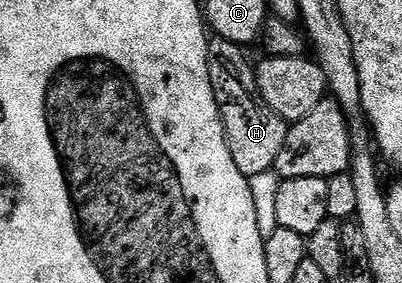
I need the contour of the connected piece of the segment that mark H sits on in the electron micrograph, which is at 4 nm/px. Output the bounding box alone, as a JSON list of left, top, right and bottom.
[207,36,290,179]

